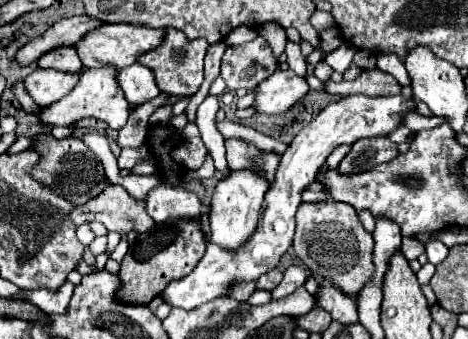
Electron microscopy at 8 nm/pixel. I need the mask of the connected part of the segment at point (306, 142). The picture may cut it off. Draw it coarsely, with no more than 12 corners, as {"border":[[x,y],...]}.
{"border":[[345,96],[281,156],[241,250],[207,244],[165,302],[191,310],[291,248],[301,194],[341,144],[385,136],[413,100]]}

